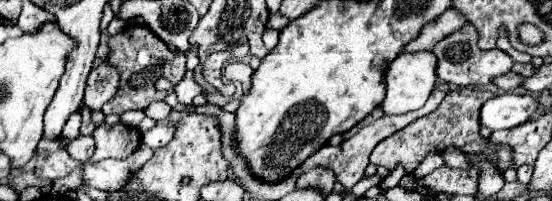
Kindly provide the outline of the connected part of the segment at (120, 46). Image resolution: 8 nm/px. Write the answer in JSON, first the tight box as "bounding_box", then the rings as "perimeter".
{"bounding_box":[103,24,185,116],"perimeter":[[[129,24],[121,34],[111,36],[109,44],[111,44],[111,52],[107,56],[107,62],[121,72],[121,82],[113,100],[109,100],[103,106],[105,116],[123,114],[127,110],[145,110],[151,102],[165,100],[165,96],[169,94],[169,92],[155,90],[153,78],[163,76],[177,86],[179,80],[185,76],[185,54],[171,54],[167,46],[151,30],[147,30],[147,26]]]}

